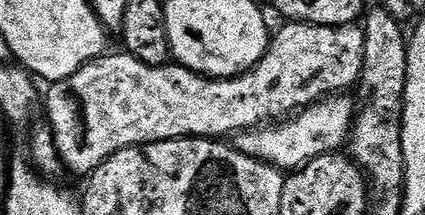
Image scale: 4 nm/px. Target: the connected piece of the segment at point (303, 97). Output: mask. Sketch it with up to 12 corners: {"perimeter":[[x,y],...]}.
{"perimeter":[[290,21],[246,74],[124,52],[43,98],[66,171],[236,136],[360,83],[360,25]]}

